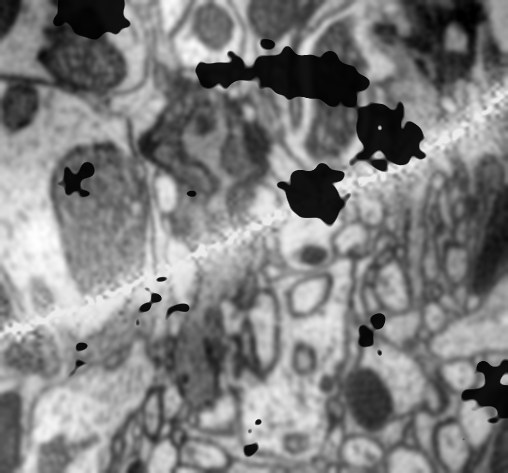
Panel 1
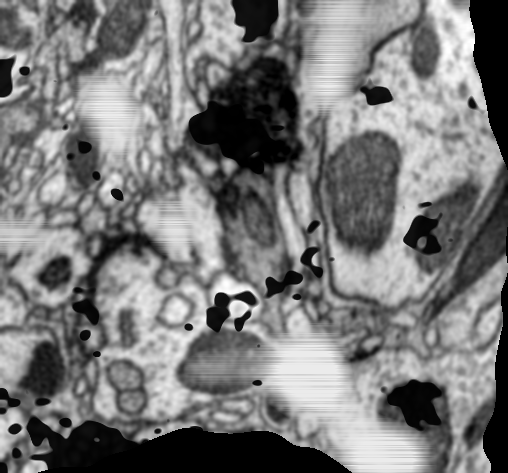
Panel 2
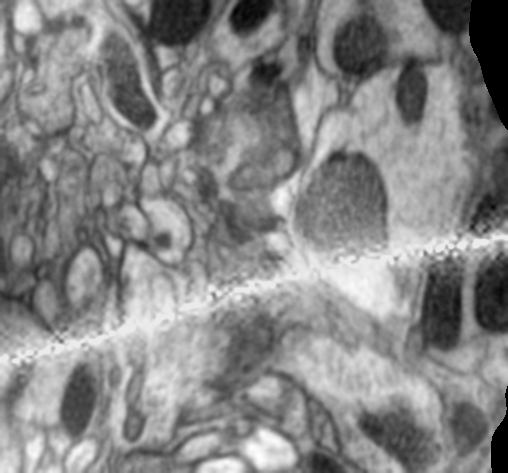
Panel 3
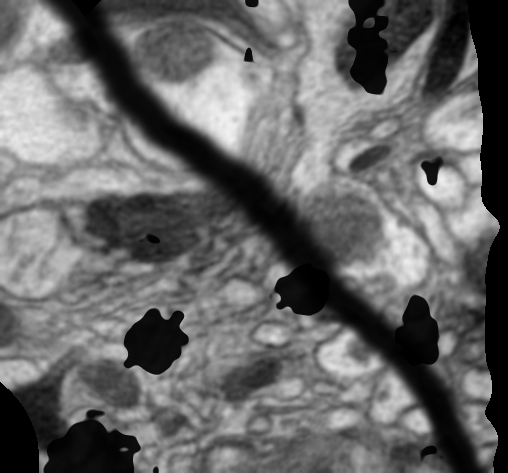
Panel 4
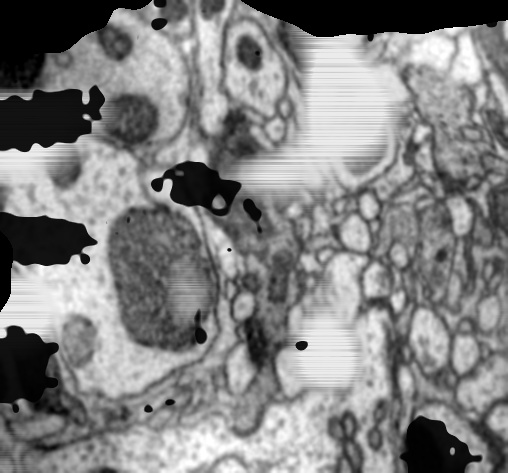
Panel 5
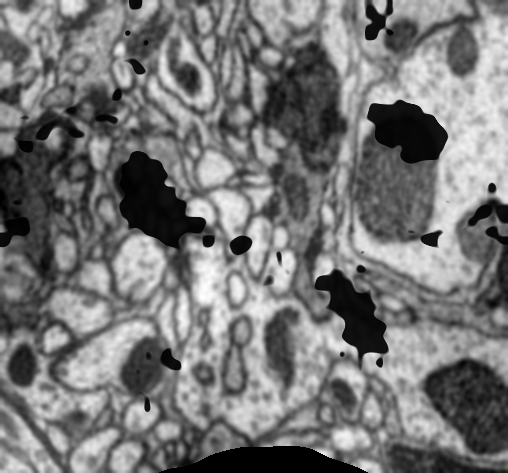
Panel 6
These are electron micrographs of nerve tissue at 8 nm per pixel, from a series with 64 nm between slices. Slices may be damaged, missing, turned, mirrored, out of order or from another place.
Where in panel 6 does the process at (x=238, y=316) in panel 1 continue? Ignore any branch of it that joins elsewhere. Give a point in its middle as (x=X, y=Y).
(x=278, y=271)

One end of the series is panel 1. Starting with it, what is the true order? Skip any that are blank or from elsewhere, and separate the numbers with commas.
1, 3, 5, 6, 4, 2

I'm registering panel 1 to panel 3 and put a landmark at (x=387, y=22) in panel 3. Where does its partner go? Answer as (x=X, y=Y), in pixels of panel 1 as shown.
(x=55, y=44)

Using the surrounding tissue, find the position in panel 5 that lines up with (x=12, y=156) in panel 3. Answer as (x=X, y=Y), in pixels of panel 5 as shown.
(x=500, y=205)

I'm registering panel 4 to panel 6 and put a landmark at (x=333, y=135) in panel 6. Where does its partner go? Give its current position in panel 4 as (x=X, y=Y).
(x=191, y=200)

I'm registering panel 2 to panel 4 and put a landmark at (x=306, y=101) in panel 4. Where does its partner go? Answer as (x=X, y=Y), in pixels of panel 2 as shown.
(x=375, y=359)

